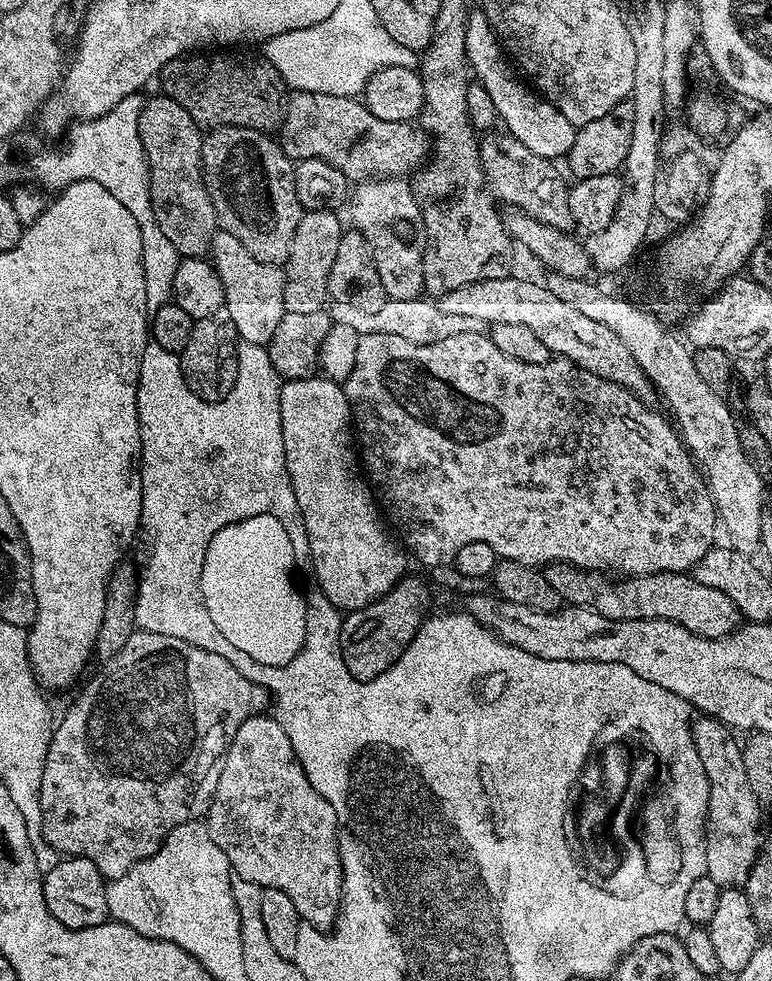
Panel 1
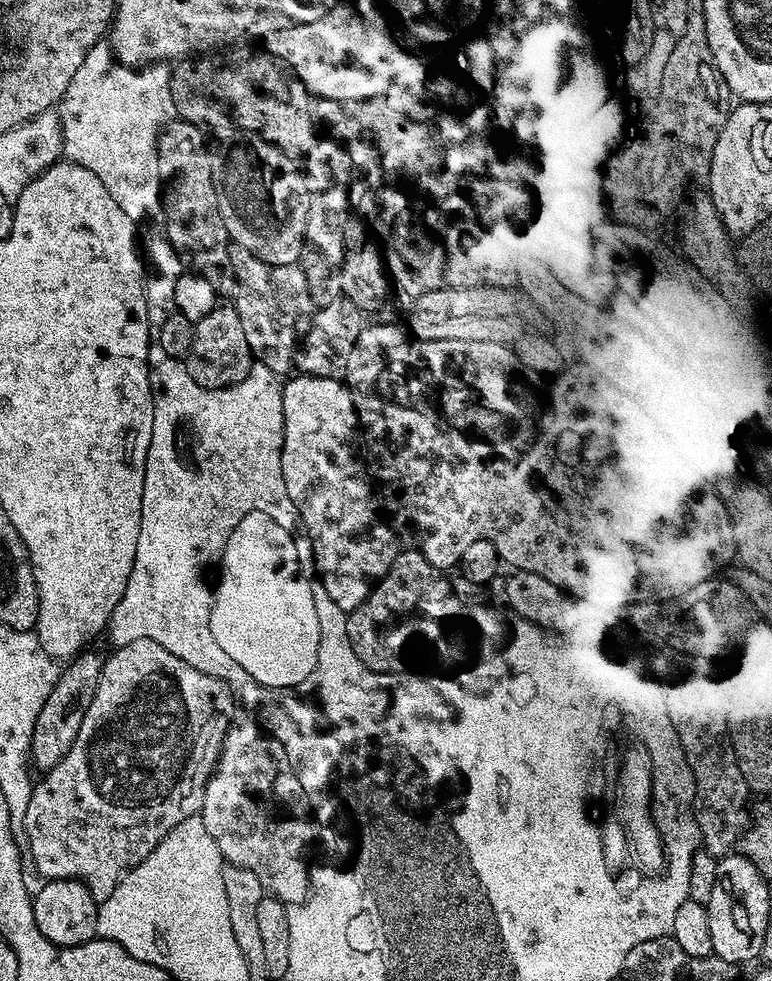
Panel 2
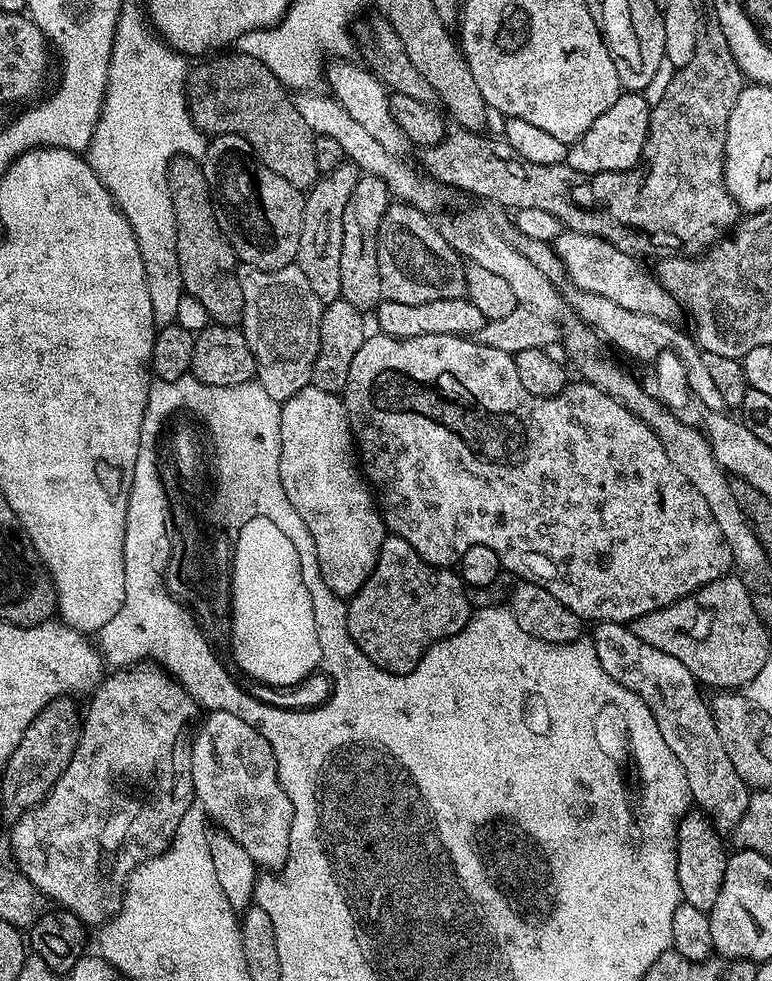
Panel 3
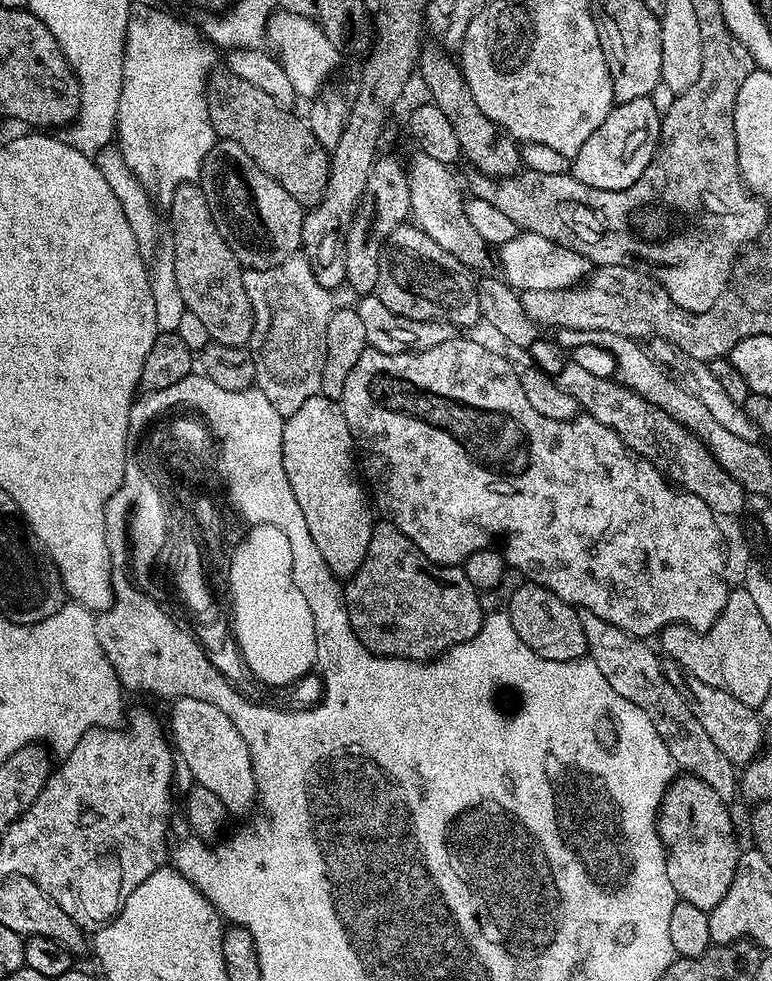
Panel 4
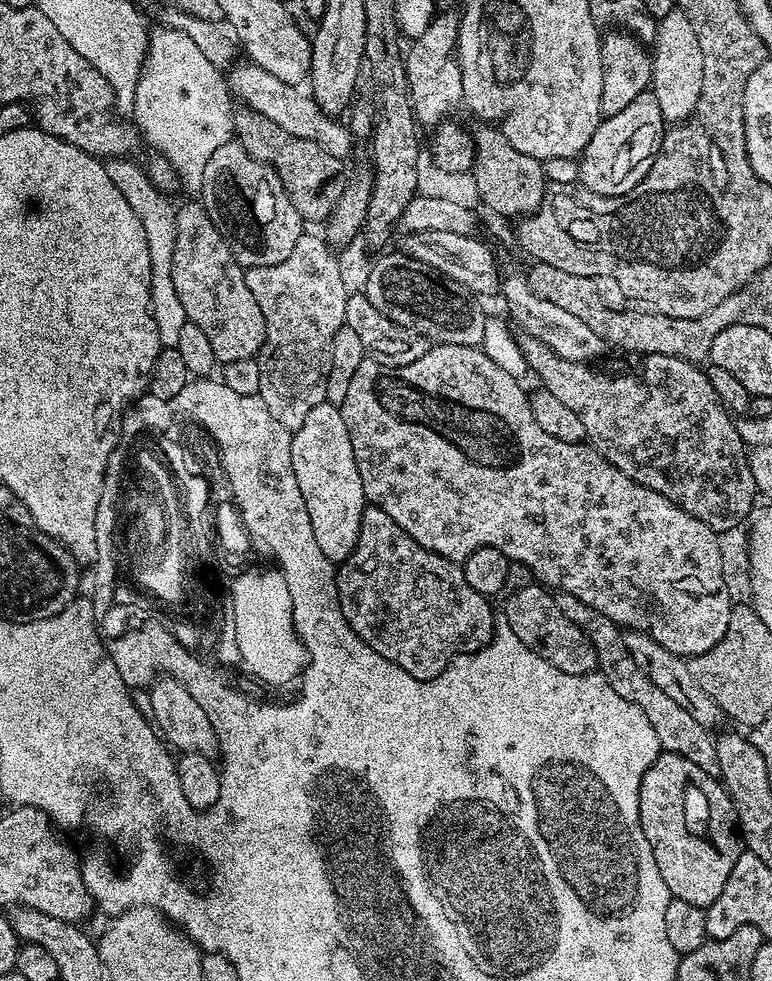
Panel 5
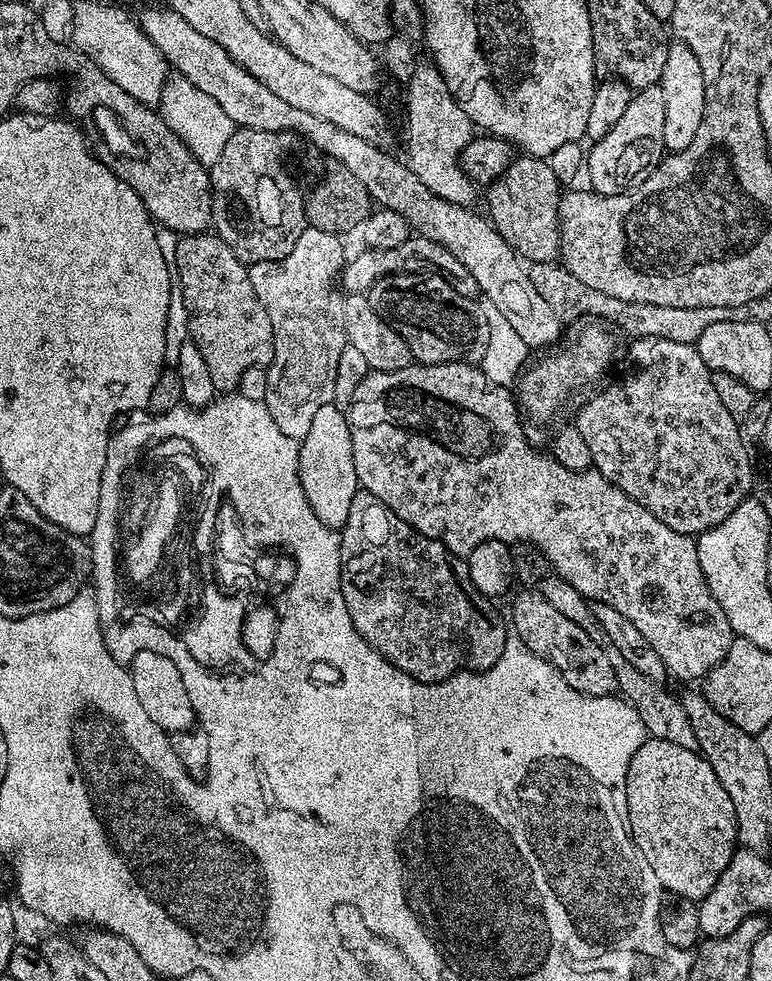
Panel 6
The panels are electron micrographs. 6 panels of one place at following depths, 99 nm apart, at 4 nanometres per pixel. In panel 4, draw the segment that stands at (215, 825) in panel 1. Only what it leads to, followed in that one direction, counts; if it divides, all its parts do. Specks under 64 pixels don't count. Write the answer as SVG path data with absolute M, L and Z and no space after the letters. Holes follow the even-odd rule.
M182 696L173 699L171 704L170 736L175 751L186 758L195 783L218 794L218 798L222 798L222 806L226 806L233 817L246 815L252 807L255 809L258 797L252 759L242 734L238 734L238 726L234 726L218 706L210 706L210 702L202 702L198 698Z

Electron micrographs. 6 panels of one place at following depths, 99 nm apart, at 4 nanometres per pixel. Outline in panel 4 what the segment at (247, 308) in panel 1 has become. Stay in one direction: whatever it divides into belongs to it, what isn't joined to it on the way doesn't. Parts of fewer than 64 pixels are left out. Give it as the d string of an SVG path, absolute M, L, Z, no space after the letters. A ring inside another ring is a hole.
M302 254L286 258L286 262L273 268L247 269L244 285L246 298L250 298L250 306L254 310L250 351L256 367L255 387L270 398L270 406L274 406L280 416L287 418L310 398L321 395L322 370L326 366L326 326L330 326L334 311L333 293L323 288L318 278L314 278L314 270Z

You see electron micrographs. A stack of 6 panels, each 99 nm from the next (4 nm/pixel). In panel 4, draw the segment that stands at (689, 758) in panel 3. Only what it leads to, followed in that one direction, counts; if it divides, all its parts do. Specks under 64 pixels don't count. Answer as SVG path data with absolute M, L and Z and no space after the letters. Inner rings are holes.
M585 608L579 609L579 613L588 643L588 656L596 663L598 670L602 670L602 678L606 678L606 682L610 682L610 686L622 698L634 702L634 706L650 717L654 722L654 730L658 730L662 742L666 742L674 762L687 775L706 782L706 786L710 786L710 790L714 790L714 794L718 794L718 798L725 802L737 799L737 765L730 763L726 754L722 754L722 750L710 742L710 734L702 730L702 722L694 718L683 694L664 676L661 657L655 651L652 653L641 637L623 632L618 626L598 618L598 614Z

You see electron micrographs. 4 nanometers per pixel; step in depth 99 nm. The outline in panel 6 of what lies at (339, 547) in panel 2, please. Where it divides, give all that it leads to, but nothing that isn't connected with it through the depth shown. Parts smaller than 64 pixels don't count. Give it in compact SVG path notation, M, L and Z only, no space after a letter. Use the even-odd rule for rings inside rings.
M335 403L322 406L310 421L310 431L300 445L300 481L310 502L310 510L318 514L320 521L333 530L343 528L346 516L350 514L350 502L358 491L354 474L354 450L348 417Z

